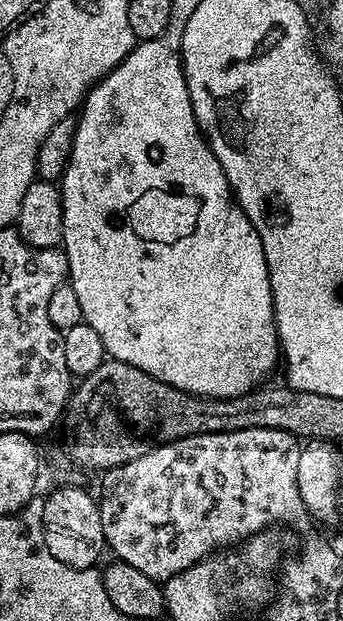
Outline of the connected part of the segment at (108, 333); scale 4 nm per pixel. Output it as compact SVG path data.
M119 63L105 79L88 90L78 111L68 164L58 180L64 230L62 250L68 262L67 282L72 284L74 294L82 305L84 322L97 331L98 337L102 337L102 345L111 358L134 365L134 369L142 369L142 373L150 373L150 377L191 395L207 399L233 399L261 386L267 380L264 378L275 369L276 363L278 367L282 359L280 337L276 332L270 273L266 253L262 253L262 237L258 237L258 229L254 229L236 202L226 181L226 173L222 173L222 165L218 165L218 157L214 157L208 140L198 133L189 103L186 83L176 83L176 67L123 67Z

